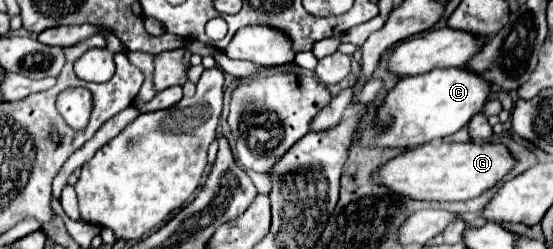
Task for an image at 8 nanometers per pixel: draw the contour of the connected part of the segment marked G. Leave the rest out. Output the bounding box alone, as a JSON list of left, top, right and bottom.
[375,143,517,201]

